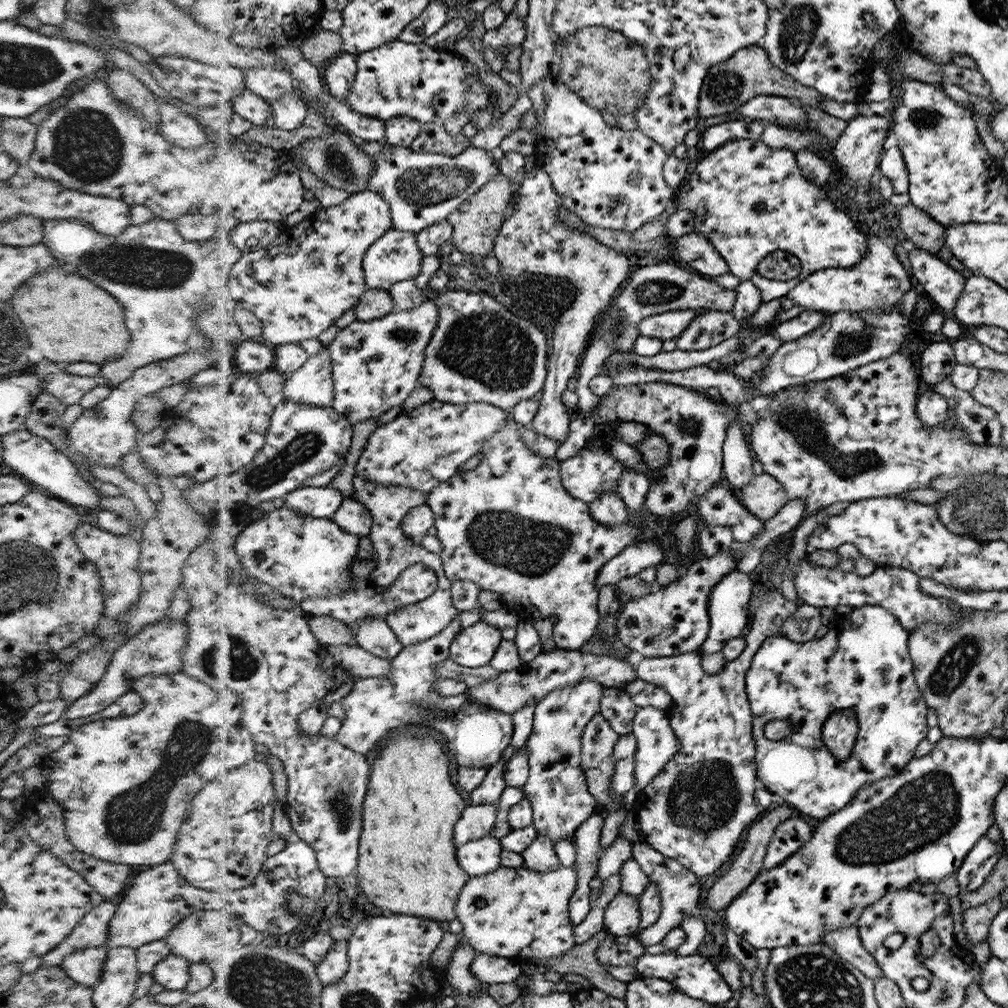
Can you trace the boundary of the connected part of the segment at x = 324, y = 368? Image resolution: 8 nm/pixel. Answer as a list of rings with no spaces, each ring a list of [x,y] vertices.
[[[326,346],[323,353],[311,356],[310,361],[294,374],[288,374],[282,398],[316,405],[333,407],[337,393],[334,378],[333,350]]]

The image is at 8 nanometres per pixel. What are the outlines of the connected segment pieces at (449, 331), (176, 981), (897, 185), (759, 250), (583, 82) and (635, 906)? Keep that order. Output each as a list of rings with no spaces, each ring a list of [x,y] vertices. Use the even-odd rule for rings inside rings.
[[[458,284],[440,291],[436,301],[441,306],[441,324],[427,350],[428,358],[419,386],[426,386],[432,390],[434,398],[445,403],[465,405],[484,401],[511,411],[514,405],[532,398],[545,386],[546,360],[549,360],[546,336],[540,326],[514,316],[500,302],[486,294],[478,290],[472,292],[470,288]]]
[[[170,953],[158,962],[151,975],[165,990],[182,990],[187,987],[189,981],[189,968],[189,960],[183,956]]]
[[[889,142],[882,151],[879,162],[880,172],[892,181],[896,194],[904,194],[909,191],[909,176],[907,166],[904,163],[902,152],[895,142]]]
[[[761,139],[732,140],[711,152],[703,152],[701,160],[694,162],[688,178],[679,189],[678,211],[689,210],[694,215],[694,232],[706,235],[730,266],[729,273],[742,281],[752,281],[760,290],[764,302],[786,297],[797,284],[818,270],[826,268],[850,268],[856,266],[869,253],[869,243],[862,226],[850,220],[847,213],[838,209],[835,201],[826,197],[822,186],[810,182],[797,165],[797,154],[790,150],[776,150],[766,146]],[[764,204],[758,211],[756,206]],[[784,250],[797,256],[802,270],[788,282],[768,279],[756,272],[762,259],[774,252]]]
[[[589,26],[570,33],[563,40],[563,47],[557,52],[554,74],[578,97],[594,109],[606,110],[610,114],[626,116],[634,113],[648,97],[650,92],[651,64],[642,46],[623,35],[620,31],[605,26]]]
[[[618,893],[605,908],[604,923],[608,933],[616,936],[634,936],[641,924],[640,898]]]

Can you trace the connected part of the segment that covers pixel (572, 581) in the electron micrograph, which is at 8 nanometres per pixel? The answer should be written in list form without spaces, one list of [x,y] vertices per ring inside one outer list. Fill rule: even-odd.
[[[511,415],[511,418],[505,424],[505,428],[501,428],[499,432],[495,432],[487,440],[486,445],[483,446],[483,449],[480,451],[481,459],[476,468],[458,473],[456,477],[452,477],[448,482],[437,486],[430,493],[428,504],[437,514],[438,537],[444,546],[442,556],[445,562],[447,576],[454,583],[466,580],[476,584],[481,591],[498,593],[503,600],[504,607],[516,614],[521,610],[528,610],[530,612],[530,618],[533,619],[556,618],[556,623],[553,625],[554,647],[568,650],[580,649],[584,646],[584,642],[588,638],[594,636],[596,626],[598,626],[598,620],[600,620],[600,616],[598,616],[598,590],[596,590],[598,574],[605,567],[606,562],[617,557],[621,553],[621,550],[633,544],[636,536],[642,530],[642,525],[640,523],[639,526],[634,526],[632,523],[629,524],[629,520],[627,519],[626,522],[617,524],[617,526],[604,526],[597,519],[594,519],[592,512],[589,510],[589,503],[584,502],[582,499],[574,498],[566,488],[562,488],[562,484],[560,484],[561,464],[558,464],[558,460],[554,460],[552,457],[534,454],[521,439],[521,434],[519,433],[521,428],[522,425],[518,424]]]

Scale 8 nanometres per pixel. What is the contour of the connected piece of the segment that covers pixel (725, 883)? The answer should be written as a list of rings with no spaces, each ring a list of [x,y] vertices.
[[[790,805],[775,806],[773,810],[764,814],[764,816],[754,826],[750,827],[749,833],[746,836],[746,844],[741,849],[742,852],[736,855],[736,860],[730,869],[720,877],[706,894],[706,906],[712,910],[726,910],[727,906],[738,896],[741,892],[757,878],[763,868],[763,860],[767,852],[767,847],[771,841],[772,835],[779,824],[788,820],[794,814],[794,807]]]

